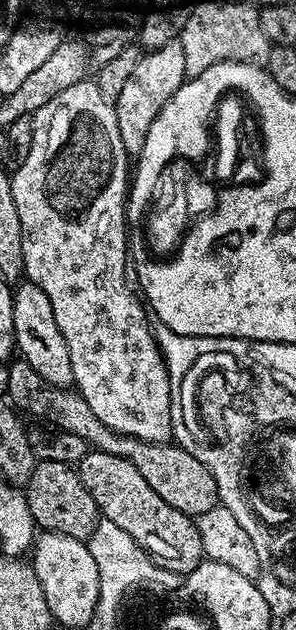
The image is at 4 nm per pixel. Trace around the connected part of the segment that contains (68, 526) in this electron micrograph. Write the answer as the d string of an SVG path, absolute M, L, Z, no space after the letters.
M36 461L33 476L29 476L25 487L29 512L33 512L33 520L40 531L52 530L65 536L90 538L93 528L97 528L100 512L93 496L89 496L89 488L81 484L81 476L74 465L65 462Z

